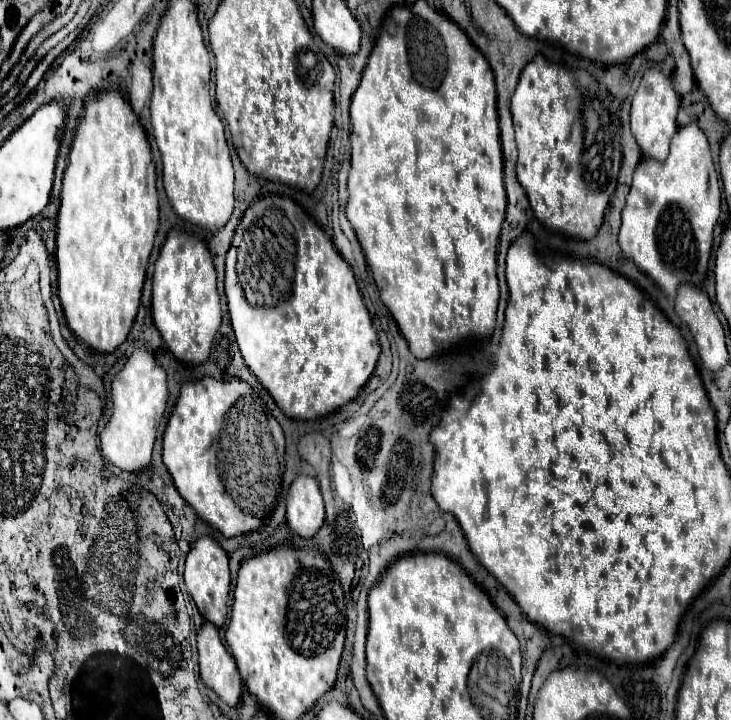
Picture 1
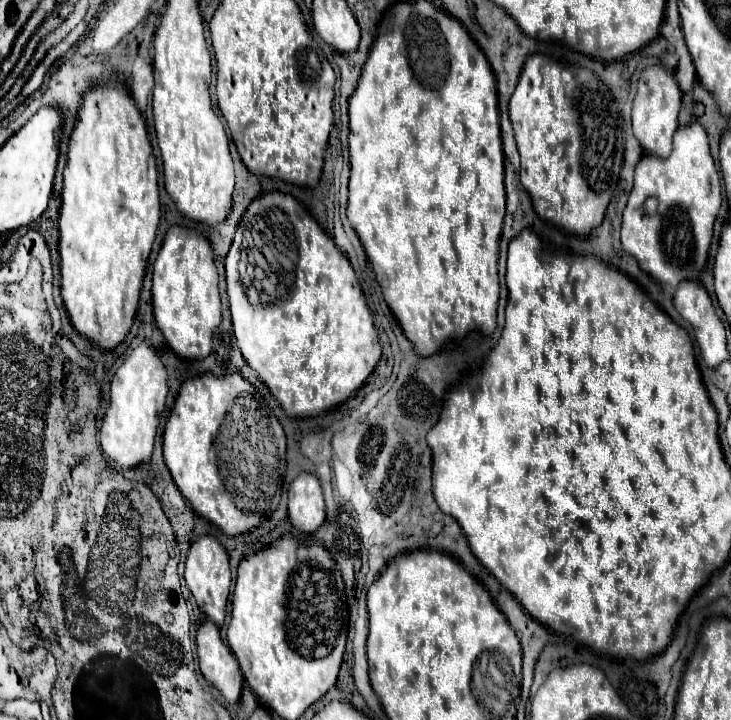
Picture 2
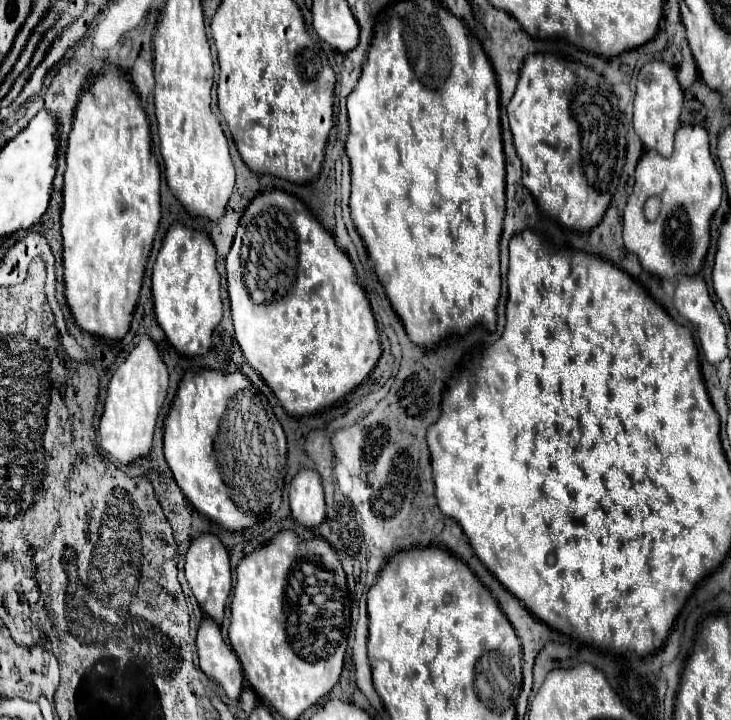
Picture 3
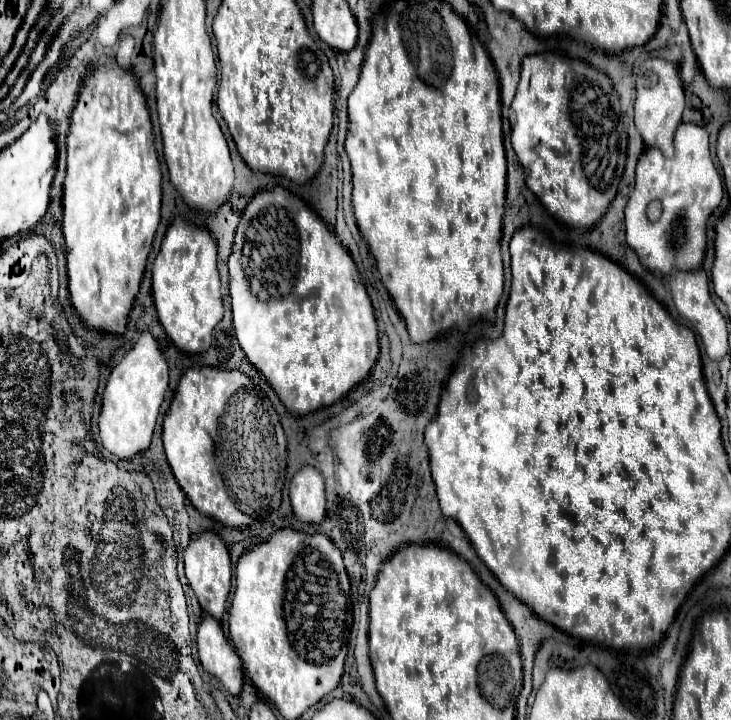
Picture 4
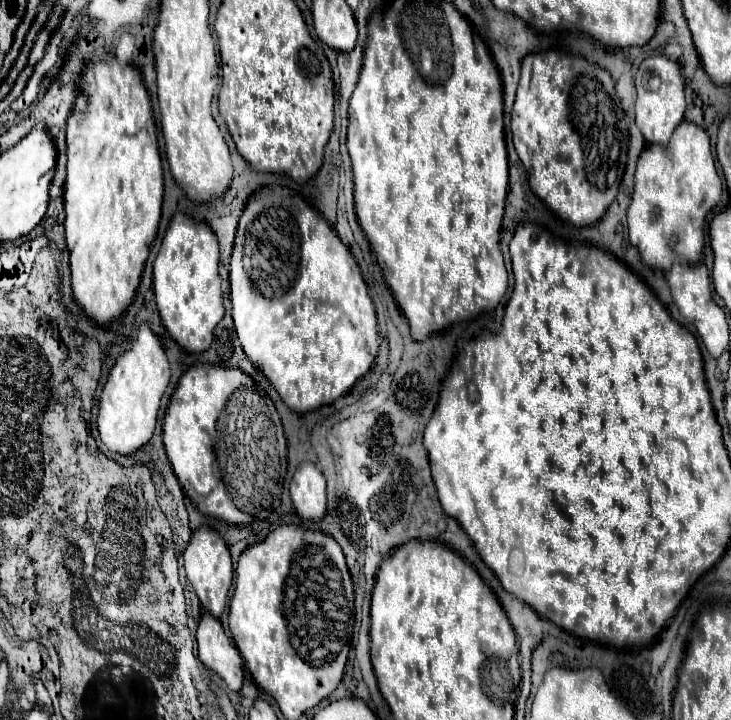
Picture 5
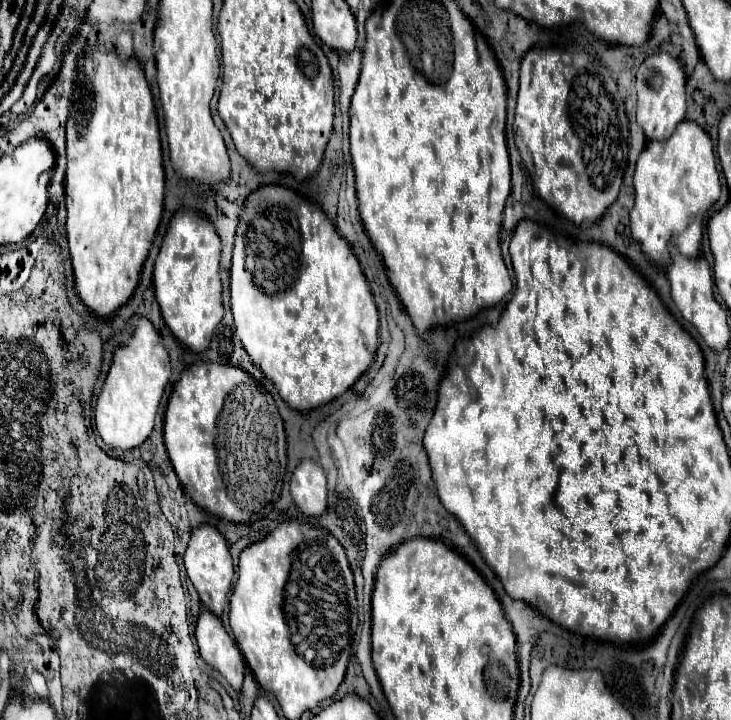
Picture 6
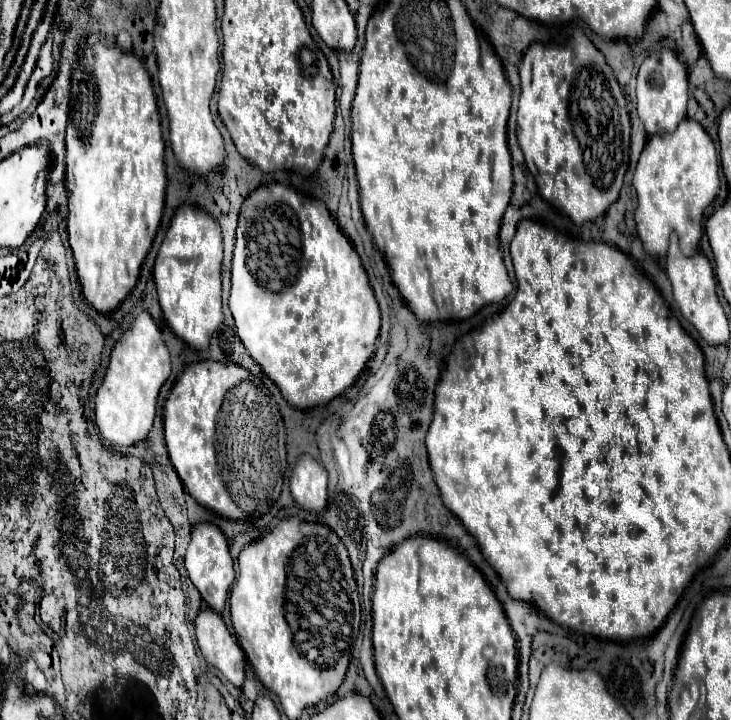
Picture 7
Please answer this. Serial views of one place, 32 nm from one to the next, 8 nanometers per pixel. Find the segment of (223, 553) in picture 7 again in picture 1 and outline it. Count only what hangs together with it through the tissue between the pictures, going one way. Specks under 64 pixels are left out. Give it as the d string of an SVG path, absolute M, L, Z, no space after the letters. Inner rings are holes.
M204 536L200 538L194 548L186 556L186 568L184 568L184 584L192 600L196 602L200 614L212 622L214 626L222 626L228 614L228 592L230 592L230 570L228 570L228 554L220 548L220 544Z

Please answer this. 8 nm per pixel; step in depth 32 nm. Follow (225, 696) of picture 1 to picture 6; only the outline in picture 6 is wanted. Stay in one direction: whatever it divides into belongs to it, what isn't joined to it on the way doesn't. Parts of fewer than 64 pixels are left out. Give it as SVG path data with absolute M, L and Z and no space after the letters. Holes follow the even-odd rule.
M204 610L196 622L196 640L200 658L218 670L234 690L240 690L246 668L244 658L234 640L224 630L222 622L208 610Z

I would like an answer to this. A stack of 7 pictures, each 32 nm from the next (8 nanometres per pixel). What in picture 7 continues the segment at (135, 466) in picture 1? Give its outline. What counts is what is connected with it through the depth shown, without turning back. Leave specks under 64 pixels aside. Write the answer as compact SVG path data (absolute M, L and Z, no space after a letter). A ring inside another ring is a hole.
M148 312L134 318L132 328L116 342L102 386L96 394L96 426L100 436L112 446L134 446L142 442L154 422L160 388L170 376L170 354L160 328Z

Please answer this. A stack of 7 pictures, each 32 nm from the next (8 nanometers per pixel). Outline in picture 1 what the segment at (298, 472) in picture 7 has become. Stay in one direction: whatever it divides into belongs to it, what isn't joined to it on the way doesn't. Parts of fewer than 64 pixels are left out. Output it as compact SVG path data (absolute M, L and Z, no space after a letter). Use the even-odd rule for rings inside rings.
M298 476L286 498L286 522L300 538L312 538L324 522L324 502L312 476Z

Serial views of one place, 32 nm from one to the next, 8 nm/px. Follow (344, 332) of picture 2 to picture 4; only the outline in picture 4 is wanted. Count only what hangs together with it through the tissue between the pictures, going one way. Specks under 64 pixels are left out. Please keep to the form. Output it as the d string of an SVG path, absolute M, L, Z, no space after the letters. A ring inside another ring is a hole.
M274 188L274 190L258 192L250 200L250 204L246 208L246 214L242 214L242 220L238 224L236 240L234 240L234 246L232 246L232 254L228 256L228 272L230 272L232 320L234 320L234 330L236 330L236 338L240 342L240 348L244 350L248 362L258 372L264 374L264 378L274 388L274 392L278 394L278 398L282 400L282 404L286 406L288 412L304 416L304 414L316 412L316 410L320 410L324 406L332 406L334 402L344 398L356 384L360 384L370 374L370 370L374 368L374 364L378 360L380 346L378 346L378 326L376 326L374 310L372 310L370 298L366 294L366 288L360 282L360 274L358 274L348 250L336 240L336 236L328 230L328 226L298 196L290 194L284 188Z

